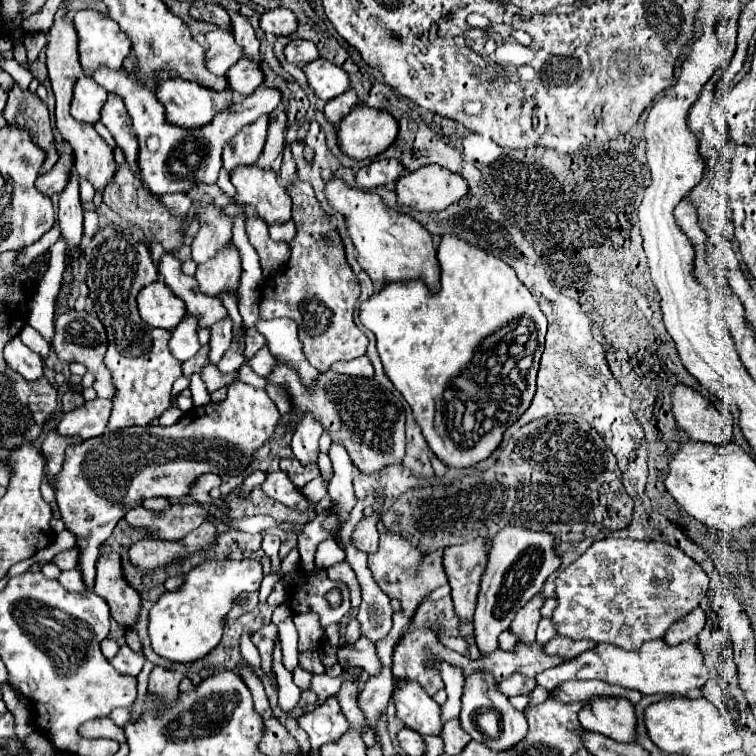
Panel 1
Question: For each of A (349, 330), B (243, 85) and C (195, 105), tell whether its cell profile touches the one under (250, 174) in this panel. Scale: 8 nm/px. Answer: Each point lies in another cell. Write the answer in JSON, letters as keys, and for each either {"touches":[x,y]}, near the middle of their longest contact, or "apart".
{"A":{"touches":[291,200]},"B":"apart","C":"apart"}

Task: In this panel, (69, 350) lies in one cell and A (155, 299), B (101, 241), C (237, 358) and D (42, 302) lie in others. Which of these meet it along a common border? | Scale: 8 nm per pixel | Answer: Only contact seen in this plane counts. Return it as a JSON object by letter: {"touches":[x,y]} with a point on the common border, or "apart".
{"A":"apart","B":{"touches":[105,352]},"C":"apart","D":{"touches":[52,331]}}

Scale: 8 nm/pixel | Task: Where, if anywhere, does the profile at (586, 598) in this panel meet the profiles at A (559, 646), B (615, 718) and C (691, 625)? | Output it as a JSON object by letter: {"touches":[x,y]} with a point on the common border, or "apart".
{"A":{"touches":[576,640]},"B":"apart","C":{"touches":[679,619]}}

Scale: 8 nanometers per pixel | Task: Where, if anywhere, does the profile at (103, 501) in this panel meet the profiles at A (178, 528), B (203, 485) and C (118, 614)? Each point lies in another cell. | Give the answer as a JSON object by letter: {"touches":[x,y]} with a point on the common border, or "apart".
{"A":{"touches":[131,508]},"B":{"touches":[200,475]},"C":{"touches":[95,572]}}

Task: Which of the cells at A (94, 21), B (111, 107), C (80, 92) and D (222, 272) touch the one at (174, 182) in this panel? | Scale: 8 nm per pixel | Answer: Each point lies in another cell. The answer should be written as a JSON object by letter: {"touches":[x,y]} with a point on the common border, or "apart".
{"A":{"touches":[106,67]},"B":{"touches":[130,126]},"C":{"touches":[99,84]},"D":"apart"}

